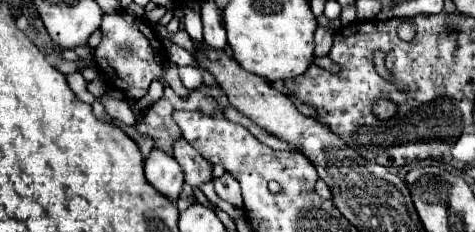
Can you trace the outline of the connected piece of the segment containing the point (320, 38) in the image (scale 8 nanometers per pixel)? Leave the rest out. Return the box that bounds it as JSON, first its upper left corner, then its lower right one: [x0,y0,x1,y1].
[315,28,333,56]

